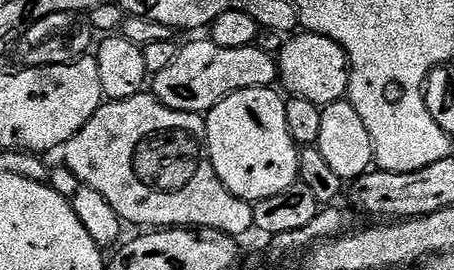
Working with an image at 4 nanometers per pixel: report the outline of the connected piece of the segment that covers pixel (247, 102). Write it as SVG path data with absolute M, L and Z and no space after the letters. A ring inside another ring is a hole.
M275 86L235 91L207 112L206 150L222 185L226 185L230 193L247 199L253 205L259 199L274 197L274 193L295 187L300 177L300 151L290 137L290 129L286 129L286 99Z

